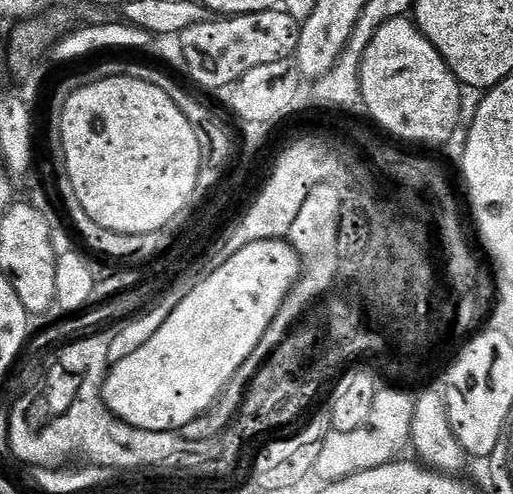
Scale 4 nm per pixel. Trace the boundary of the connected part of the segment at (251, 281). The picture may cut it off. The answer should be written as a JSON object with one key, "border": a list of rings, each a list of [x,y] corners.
{"border":[[[286,238],[252,242],[232,254],[220,270],[204,277],[192,294],[168,314],[164,326],[160,326],[140,350],[128,354],[128,358],[117,361],[107,371],[106,383],[100,389],[111,415],[123,424],[146,431],[177,433],[191,427],[222,395],[230,379],[248,360],[248,354],[260,346],[264,330],[268,330],[272,318],[276,318],[284,298],[301,274],[302,259]]]}

